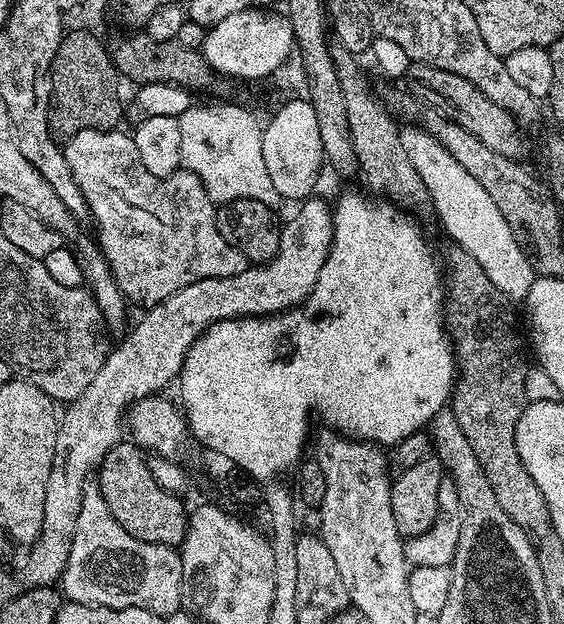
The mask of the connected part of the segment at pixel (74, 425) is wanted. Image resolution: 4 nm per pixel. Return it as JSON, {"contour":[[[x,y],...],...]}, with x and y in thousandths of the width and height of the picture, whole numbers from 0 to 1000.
{"contour":[[[562,313],[550,314],[546,319],[532,324],[525,330],[527,343],[521,345],[514,354],[507,353],[498,364],[498,381],[495,383],[495,402],[477,418],[468,421],[449,421],[438,431],[426,434],[420,441],[408,441],[402,446],[374,446],[356,447],[349,454],[339,454],[337,458],[324,460],[323,465],[314,466],[303,473],[301,478],[291,479],[285,486],[275,490],[259,494],[250,503],[252,508],[245,511],[243,522],[223,537],[222,543],[206,556],[195,558],[193,571],[188,572],[183,588],[176,591],[168,607],[161,607],[160,619],[154,627],[147,627],[147,633],[140,633],[131,643],[121,644],[119,654],[122,655],[106,663],[101,678],[101,696],[98,697],[98,736],[90,742],[90,768],[83,768],[83,806],[76,806],[76,851],[69,864],[50,881],[51,901],[44,905],[44,938],[51,941],[64,941],[69,938],[85,938],[89,941],[99,939],[106,933],[108,925],[115,918],[119,909],[119,896],[126,889],[126,864],[133,864],[133,838],[140,832],[140,806],[144,795],[151,785],[151,779],[160,776],[161,760],[177,747],[179,739],[190,729],[190,723],[197,723],[197,716],[204,716],[218,705],[218,683],[225,675],[225,657],[236,644],[254,639],[255,636],[268,636],[293,627],[300,615],[312,612],[321,601],[321,590],[332,574],[335,574],[335,558],[355,543],[358,534],[363,534],[383,514],[395,511],[410,511],[411,508],[473,508],[480,502],[504,502],[507,495],[520,495],[525,489],[535,489],[541,481],[548,478],[548,468],[559,460],[559,454],[566,447],[566,434],[573,434],[573,421],[583,407],[583,391],[590,388],[590,338],[585,324],[567,322]]]}

